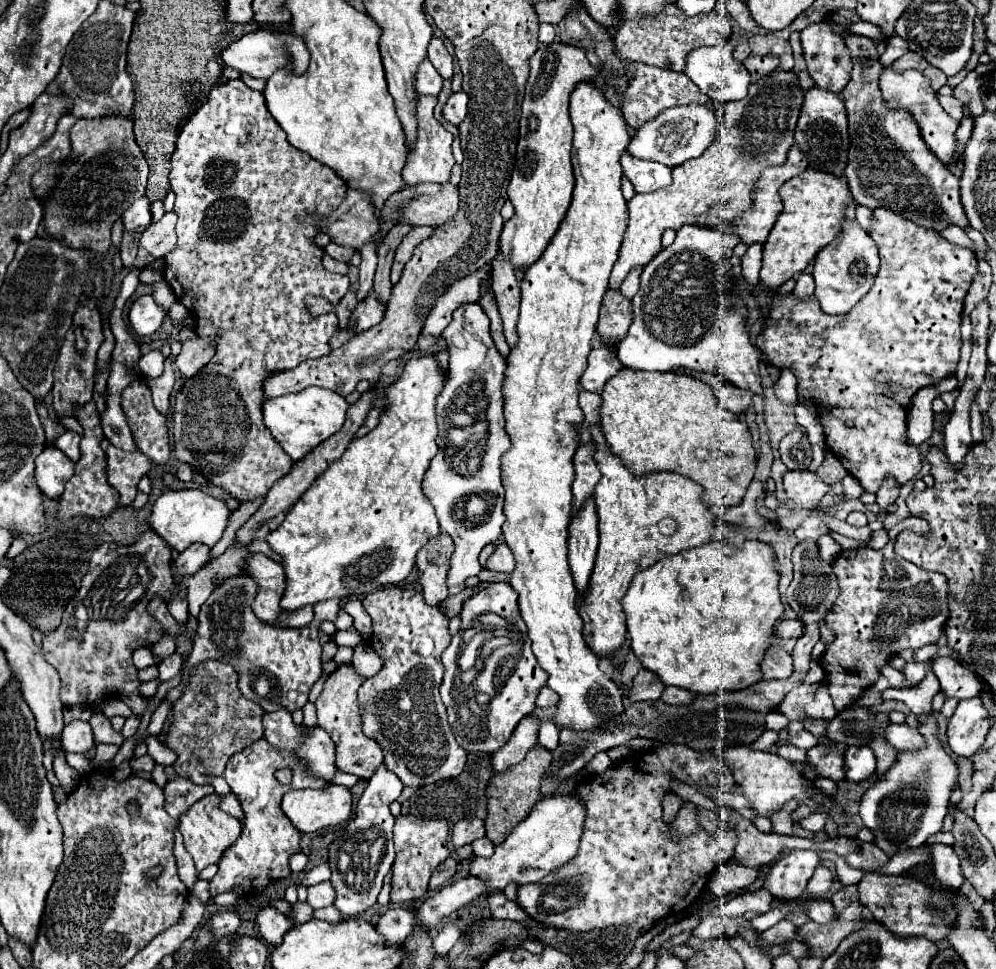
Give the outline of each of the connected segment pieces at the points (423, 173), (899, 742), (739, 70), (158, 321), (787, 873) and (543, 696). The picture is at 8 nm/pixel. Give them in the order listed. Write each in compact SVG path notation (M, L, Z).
M418 97L418 141L414 149L408 153L408 161L402 169L402 179L406 185L414 187L418 183L448 183L450 181L450 171L454 167L454 157L452 157L452 133L448 133L436 119L434 119L434 97Z
M890 723L890 727L886 729L886 739L898 751L918 751L918 749L926 747L926 741L922 739L922 735L916 729L908 727L908 725Z
M726 41L724 45L718 45L718 47L698 47L690 55L686 55L684 73L694 85L698 85L702 93L706 93L716 103L728 103L736 99L744 99L748 95L750 75L746 67L732 57L732 51L734 51L734 45Z
M144 295L130 307L130 325L136 335L148 337L162 325L164 315L166 313L156 305L156 301L150 295Z
M790 851L768 867L762 867L762 889L770 891L778 899L798 899L802 897L806 883L814 875L820 857L816 851Z
M542 687L538 693L538 699L536 699L536 705L538 707L554 707L556 703L558 703L558 695L550 687Z

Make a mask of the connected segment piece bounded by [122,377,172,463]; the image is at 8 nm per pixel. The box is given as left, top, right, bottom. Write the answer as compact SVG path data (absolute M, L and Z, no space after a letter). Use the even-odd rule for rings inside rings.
M144 377L132 381L122 391L122 409L138 449L154 463L166 463L172 453L166 419L156 411Z

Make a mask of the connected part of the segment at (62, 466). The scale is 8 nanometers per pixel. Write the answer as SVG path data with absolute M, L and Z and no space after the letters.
M48 445L36 459L36 483L50 499L58 499L66 481L74 475L74 463L54 445Z

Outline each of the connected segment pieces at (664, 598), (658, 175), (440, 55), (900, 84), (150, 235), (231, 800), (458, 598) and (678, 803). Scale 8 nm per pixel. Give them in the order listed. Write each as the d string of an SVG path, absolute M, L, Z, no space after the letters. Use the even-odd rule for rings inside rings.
M710 541L702 547L694 547L676 555L668 555L662 557L658 563L654 563L652 567L640 571L634 575L624 599L622 599L622 607L626 613L626 623L628 623L628 635L632 641L632 651L634 655L642 661L642 665L650 671L654 671L664 685L674 685L680 689L688 689L692 693L726 693L726 691L736 691L736 689L746 689L750 685L754 685L760 679L760 661L764 659L764 651L770 645L770 635L772 635L772 627L776 625L776 621L782 617L784 613L784 605L780 601L780 593L778 593L778 581L780 581L780 573L778 573L778 563L776 563L776 555L772 545L764 543L764 541L744 541L740 547L728 543Z
M628 153L622 155L622 167L624 175L632 181L636 193L650 193L668 187L672 181L672 167L654 161L634 159Z
M434 37L428 45L428 59L432 61L432 65L438 69L438 73L444 77L444 79L450 79L452 77L452 55L448 53L444 41L440 37Z
M884 69L882 77L880 77L880 89L882 89L882 97L886 99L886 103L890 107L906 107L910 109L910 113L914 115L914 119L918 121L922 139L926 141L926 145L930 147L930 151L944 163L952 163L952 155L956 151L956 139L954 133L960 125L960 121L952 119L938 103L936 93L930 87L930 81L918 73L918 71L904 71L904 73L894 73L892 69Z
M174 211L164 213L164 217L152 225L148 225L144 231L134 231L132 239L138 247L144 247L150 255L154 257L164 257L166 251L170 251L176 245L176 233L174 233L174 225L176 225L176 215Z
M230 793L228 797L222 797L222 805L220 805L228 815L232 815L232 817L238 817L240 821L244 819L242 817L242 807L240 807L240 803L238 803L238 799Z
M466 587L460 595L454 595L454 597L448 597L444 603L442 603L442 611L452 619L454 615L458 615L460 613L460 607L462 607L462 601L466 599L466 597L470 597L472 595L472 591L474 591L474 587Z
M667 793L662 801L663 808L663 820L669 823L674 817L676 817L676 813L682 807L683 800L678 795L674 793Z

